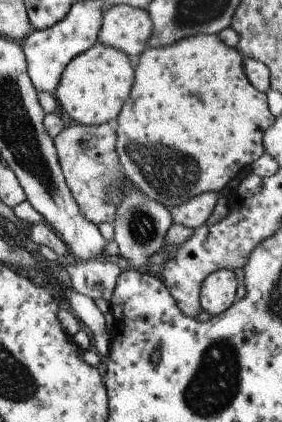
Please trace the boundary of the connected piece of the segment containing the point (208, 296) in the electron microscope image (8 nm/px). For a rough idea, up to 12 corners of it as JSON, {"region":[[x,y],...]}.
{"region":[[218,269],[202,281],[201,310],[212,316],[233,305],[233,271]]}

